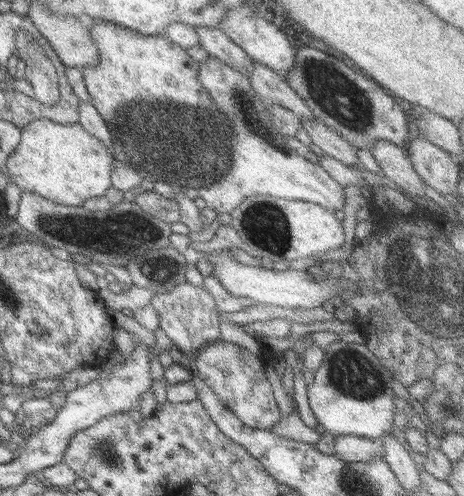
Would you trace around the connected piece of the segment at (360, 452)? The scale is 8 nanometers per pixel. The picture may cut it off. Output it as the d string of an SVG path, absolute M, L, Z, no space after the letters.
M337 435L334 437L334 457L339 460L367 462L374 458L382 459L382 444L379 439L364 439L356 436Z

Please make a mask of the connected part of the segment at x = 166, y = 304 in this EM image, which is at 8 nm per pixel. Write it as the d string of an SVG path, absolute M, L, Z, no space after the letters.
M187 282L175 285L167 293L155 293L151 298L150 306L157 315L159 330L165 332L165 336L182 354L189 354L191 351L199 352L206 345L220 339L218 310L213 297L203 289L203 286L191 286Z

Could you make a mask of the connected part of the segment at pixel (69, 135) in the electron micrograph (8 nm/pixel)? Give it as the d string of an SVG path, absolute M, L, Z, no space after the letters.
M35 119L20 128L20 141L5 159L5 170L9 180L20 192L32 192L53 204L75 207L85 200L104 196L110 187L113 154L96 138L87 134L77 123L55 124L47 119Z

